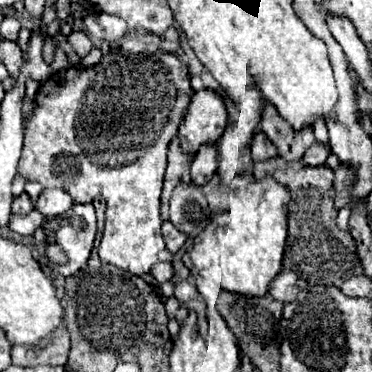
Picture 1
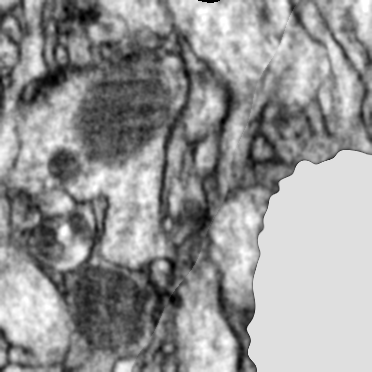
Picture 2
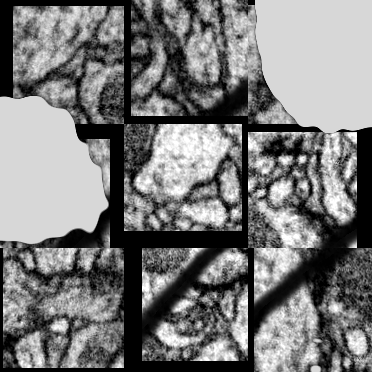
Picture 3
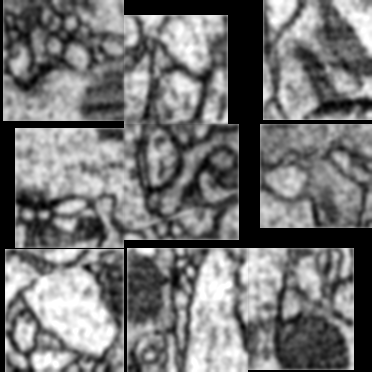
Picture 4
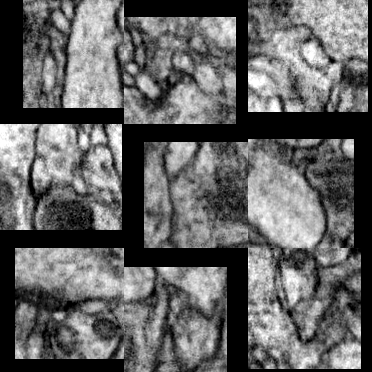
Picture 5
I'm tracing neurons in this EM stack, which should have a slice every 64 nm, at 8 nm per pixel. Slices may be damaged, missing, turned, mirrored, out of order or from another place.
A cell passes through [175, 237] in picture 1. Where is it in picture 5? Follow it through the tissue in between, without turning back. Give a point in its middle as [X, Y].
[342, 6]

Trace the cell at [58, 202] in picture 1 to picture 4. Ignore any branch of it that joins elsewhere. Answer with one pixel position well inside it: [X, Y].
[73, 205]

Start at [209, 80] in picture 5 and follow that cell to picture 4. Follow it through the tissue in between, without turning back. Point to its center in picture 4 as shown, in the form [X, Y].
[77, 56]

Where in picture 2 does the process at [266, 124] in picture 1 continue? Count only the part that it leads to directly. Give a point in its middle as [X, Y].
[286, 134]

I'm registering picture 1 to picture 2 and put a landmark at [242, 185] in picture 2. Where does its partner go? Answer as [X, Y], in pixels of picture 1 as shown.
[241, 183]

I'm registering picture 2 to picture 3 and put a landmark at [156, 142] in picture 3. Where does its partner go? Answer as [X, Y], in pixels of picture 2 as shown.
[67, 313]

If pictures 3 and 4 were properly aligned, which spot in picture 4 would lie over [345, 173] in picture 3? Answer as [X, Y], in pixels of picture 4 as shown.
[12, 25]

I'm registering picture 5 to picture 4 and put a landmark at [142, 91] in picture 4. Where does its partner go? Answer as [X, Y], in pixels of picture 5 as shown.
[157, 338]

